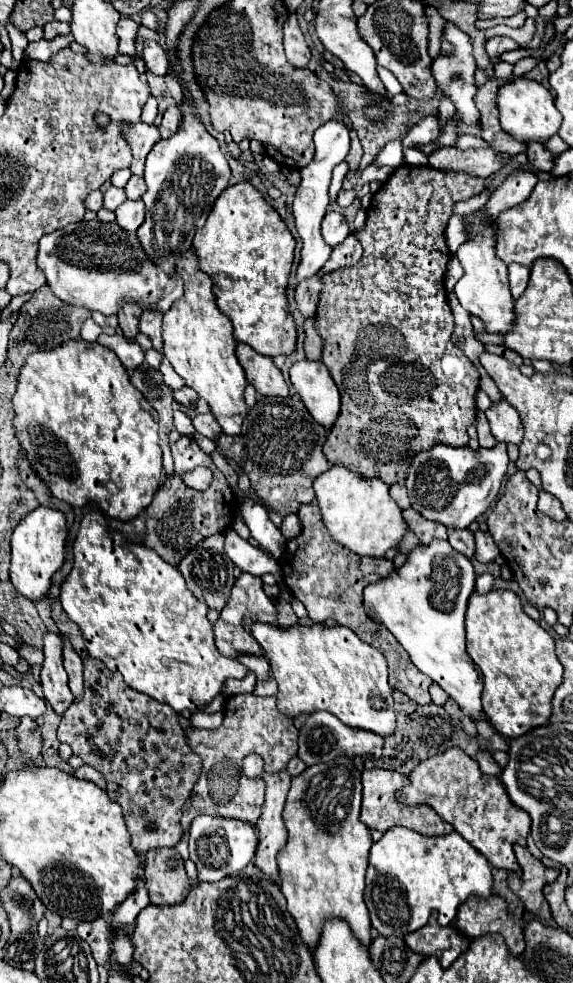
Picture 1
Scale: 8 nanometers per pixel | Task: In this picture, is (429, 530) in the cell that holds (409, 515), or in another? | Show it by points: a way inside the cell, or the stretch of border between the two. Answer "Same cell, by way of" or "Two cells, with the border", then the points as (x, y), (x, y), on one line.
Same cell, by way of (419, 526)

